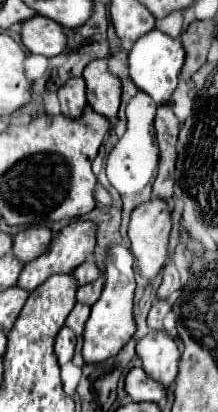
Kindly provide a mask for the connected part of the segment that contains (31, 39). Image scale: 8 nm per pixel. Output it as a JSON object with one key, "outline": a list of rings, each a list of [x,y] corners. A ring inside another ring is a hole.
{"outline":[[[32,16],[20,24],[20,38],[30,54],[42,54],[48,58],[58,56],[66,46],[64,28],[42,16]]]}

